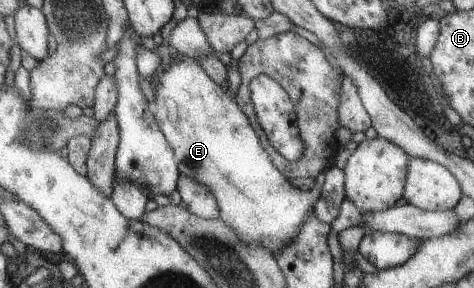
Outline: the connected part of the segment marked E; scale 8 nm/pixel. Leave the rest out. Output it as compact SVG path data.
M188 55L171 57L170 66L160 71L159 82L155 87L155 112L160 130L172 146L181 174L195 178L216 197L219 216L231 226L247 246L252 243L262 245L270 253L279 253L290 241L296 238L299 228L304 224L307 214L312 212L315 202L321 196L324 184L323 173L315 178L309 191L295 187L269 159L256 131L238 103L232 99L228 90L216 84L197 58Z

